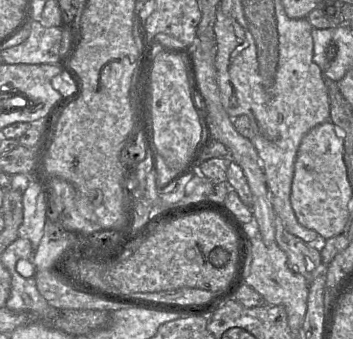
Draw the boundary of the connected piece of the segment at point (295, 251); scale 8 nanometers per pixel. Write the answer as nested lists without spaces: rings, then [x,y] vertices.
[[[275,216],[274,226],[275,243],[287,255],[293,269],[296,272],[300,273],[306,279],[306,281],[308,282],[309,291],[309,283],[315,277],[315,271],[322,263],[320,251],[318,251],[314,247],[311,247],[307,242],[303,241],[302,239],[289,233],[278,216]]]

